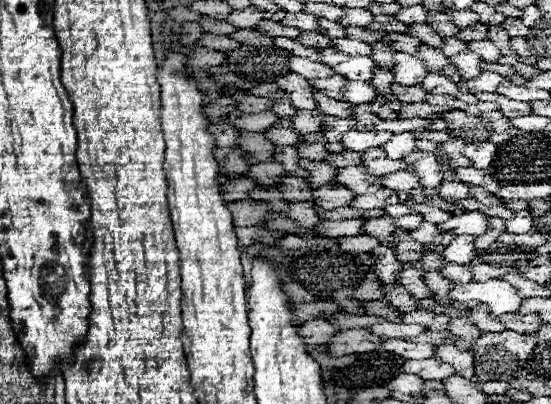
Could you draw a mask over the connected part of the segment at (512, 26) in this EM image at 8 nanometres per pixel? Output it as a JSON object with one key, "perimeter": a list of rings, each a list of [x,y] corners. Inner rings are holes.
{"perimeter":[[[508,18],[502,26],[504,26],[504,30],[506,30],[512,38],[514,38],[514,36],[528,36],[528,34],[532,32],[532,28],[524,26],[520,18]]]}

